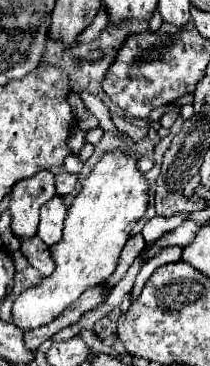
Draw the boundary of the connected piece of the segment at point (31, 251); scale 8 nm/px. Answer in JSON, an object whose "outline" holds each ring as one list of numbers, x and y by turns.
{"outline":[[38,237,22,239,22,249,20,249,20,251,22,251,24,257,28,259,28,263,40,271,42,277,52,275,52,271,54,271,54,261,52,261,52,257,50,257,48,245,46,245,42,239,38,239]]}

